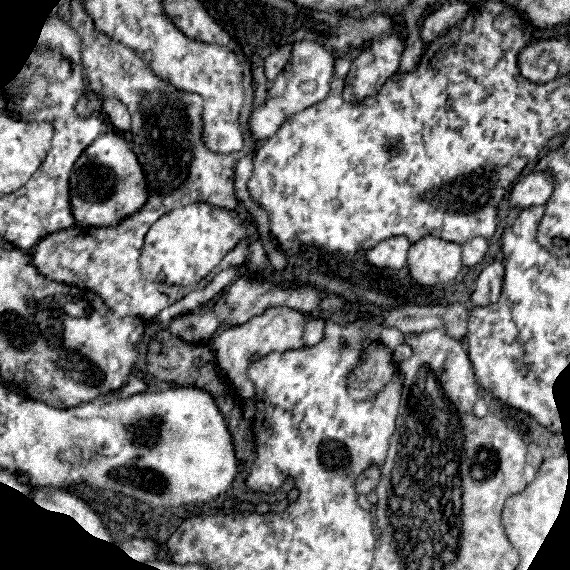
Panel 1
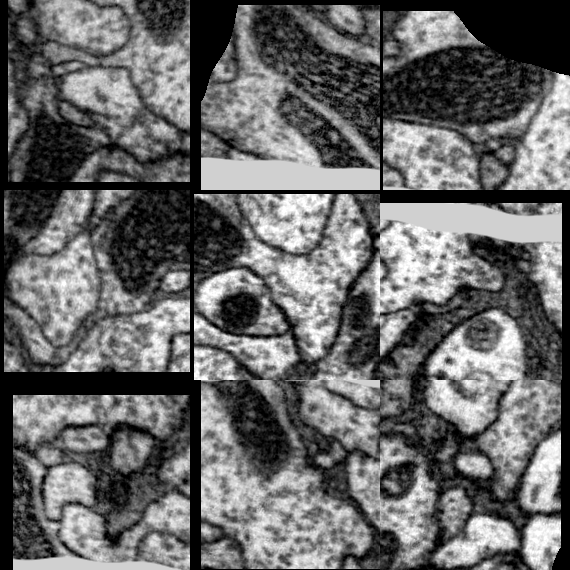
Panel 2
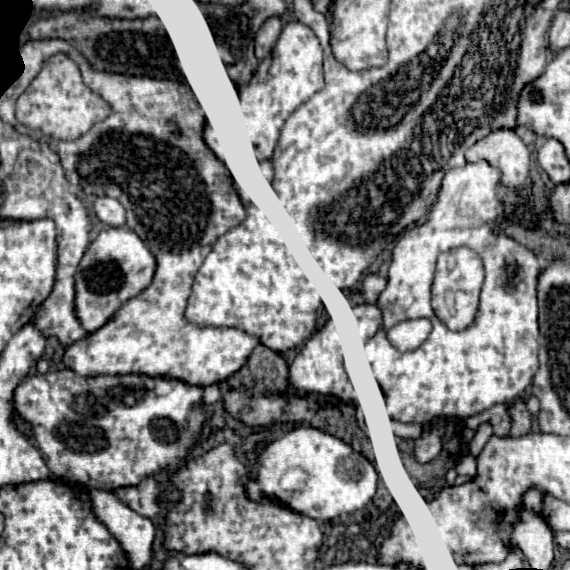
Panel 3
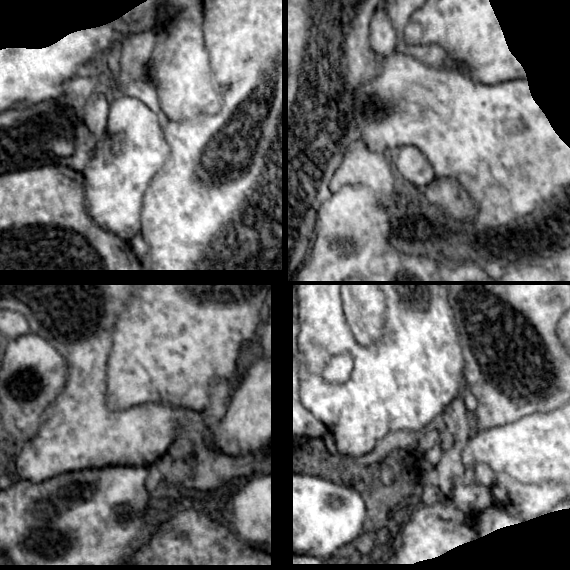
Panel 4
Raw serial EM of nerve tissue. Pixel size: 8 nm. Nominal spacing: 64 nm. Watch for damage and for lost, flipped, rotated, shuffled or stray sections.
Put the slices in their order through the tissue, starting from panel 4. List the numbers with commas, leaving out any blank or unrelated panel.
4, 3, 2, 1

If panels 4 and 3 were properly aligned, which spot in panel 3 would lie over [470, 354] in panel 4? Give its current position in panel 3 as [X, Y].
[547, 357]

